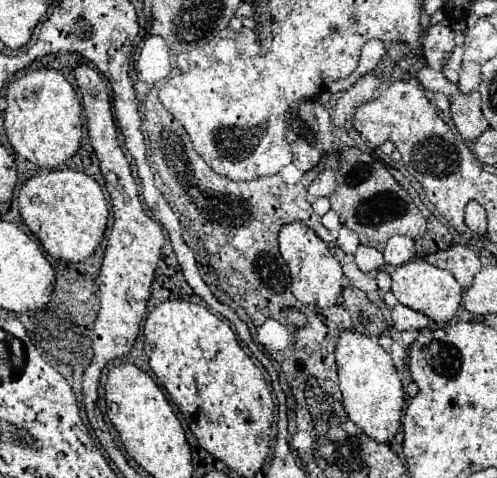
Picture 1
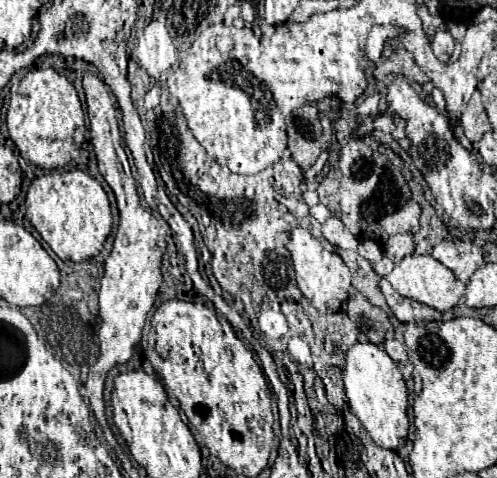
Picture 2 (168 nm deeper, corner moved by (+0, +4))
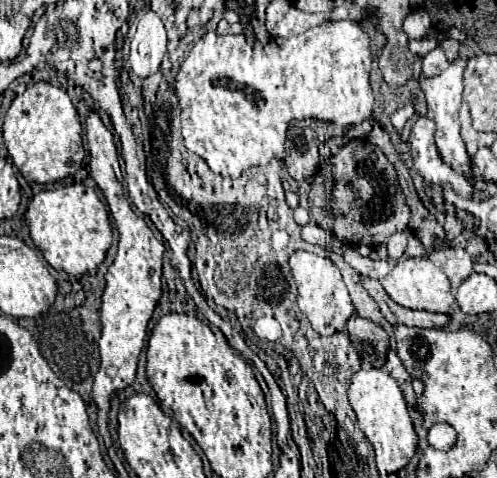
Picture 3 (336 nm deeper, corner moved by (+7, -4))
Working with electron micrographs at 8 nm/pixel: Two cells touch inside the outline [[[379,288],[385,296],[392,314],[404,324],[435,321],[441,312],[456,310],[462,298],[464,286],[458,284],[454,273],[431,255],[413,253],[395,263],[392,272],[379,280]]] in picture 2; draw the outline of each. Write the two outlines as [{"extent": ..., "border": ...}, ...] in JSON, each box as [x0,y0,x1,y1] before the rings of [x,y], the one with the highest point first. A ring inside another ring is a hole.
[{"extent":[385,253,464,315],"border":[[[413,253],[404,256],[400,262],[395,263],[392,272],[385,277],[391,286],[398,291],[404,298],[410,298],[420,304],[425,304],[433,308],[439,315],[441,312],[448,312],[448,310],[456,310],[459,305],[458,300],[462,298],[464,293],[464,286],[458,284],[458,280],[454,273],[444,266],[441,262],[434,259],[431,255],[420,255],[420,253]]]},{"extent":[379,279,439,324],"border":[[[386,279],[379,280],[379,288],[382,295],[385,296],[392,314],[396,316],[397,320],[404,322],[404,324],[435,321],[439,316],[433,308],[401,296]]]}]

